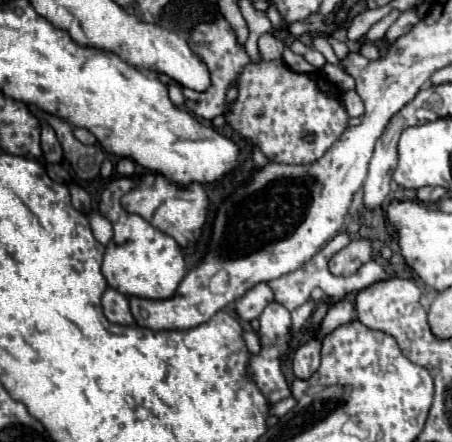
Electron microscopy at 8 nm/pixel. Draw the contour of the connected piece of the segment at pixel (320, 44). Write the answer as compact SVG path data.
M316 36L314 40L312 40L312 46L316 48L316 50L320 50L324 56L326 56L326 60L330 62L330 64L334 64L334 66L340 66L342 68L342 64L340 64L340 60L336 58L336 54L334 54L334 50L332 50L332 46L324 40L324 38L320 38L320 36Z

